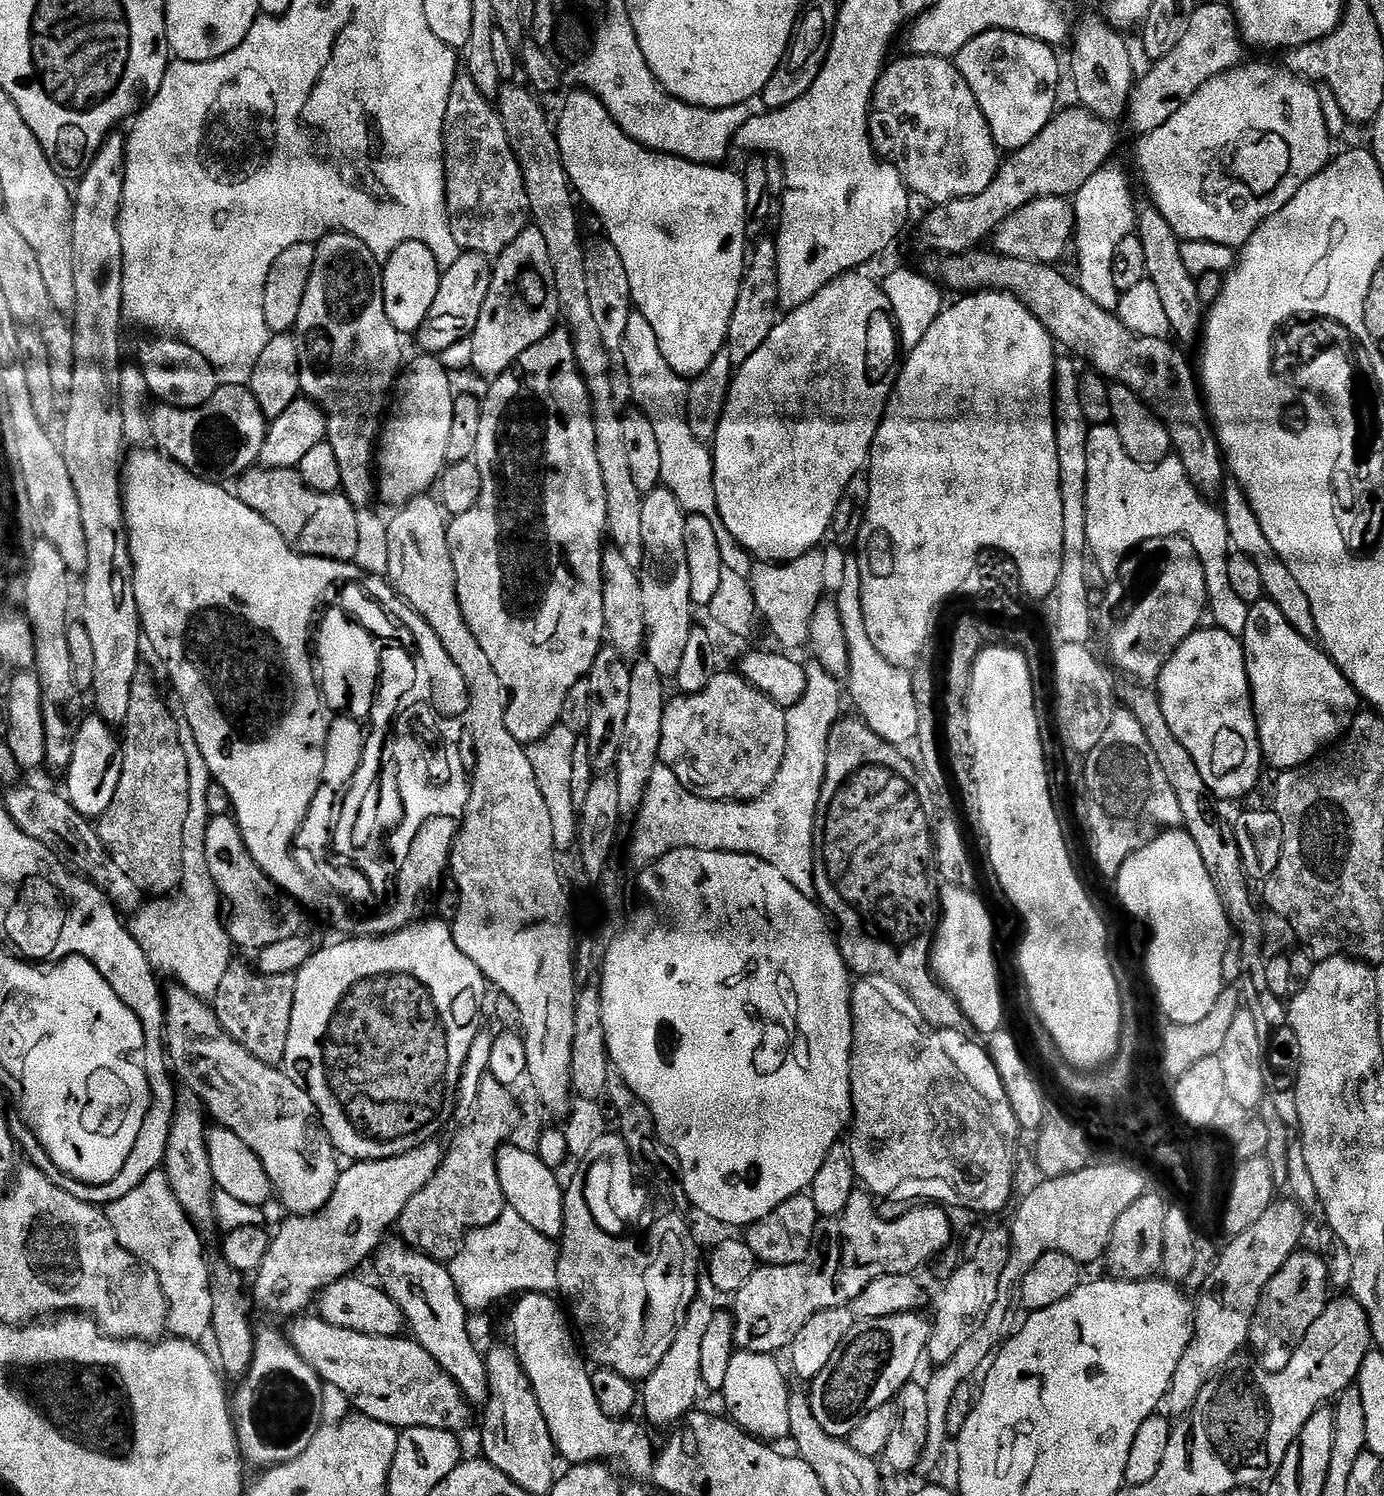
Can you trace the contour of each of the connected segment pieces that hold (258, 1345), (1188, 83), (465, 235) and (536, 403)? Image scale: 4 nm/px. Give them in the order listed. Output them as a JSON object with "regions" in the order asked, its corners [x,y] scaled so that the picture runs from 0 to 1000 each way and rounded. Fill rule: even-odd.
{"regions":[[[[204,890],[191,890],[184,894],[182,912],[179,918],[166,933],[168,951],[171,953],[171,963],[173,965],[174,974],[180,979],[186,979],[188,983],[200,981],[202,979],[212,977],[227,964],[228,958],[232,957],[234,946],[234,929],[231,919],[228,918],[211,901],[211,898]]],[[[868,2],[864,5],[854,25],[832,43],[832,46],[824,53],[823,51],[820,54],[814,68],[814,78],[822,86],[822,89],[832,88],[840,84],[845,76],[853,73],[853,68],[862,64],[871,54],[894,45],[900,39],[898,31],[896,20],[893,18],[893,9],[887,2]]],[[[337,49],[330,50],[328,57],[325,57],[325,68],[322,71],[322,79],[321,80],[321,124],[324,133],[325,154],[328,156],[328,162],[331,162],[331,164],[335,168],[345,168],[349,171],[358,172],[366,167],[366,164],[368,164],[368,162],[371,162],[371,159],[374,159],[374,156],[377,156],[379,152],[382,152],[383,132],[380,130],[380,122],[377,119],[374,106],[368,98],[368,92],[366,92],[366,87],[363,84],[363,79],[359,70],[351,63],[348,63],[348,60],[345,60],[345,57],[342,56],[342,52]]],[[[402,219],[392,229],[383,231],[361,251],[355,255],[353,263],[349,263],[348,285],[345,287],[345,298],[342,305],[348,315],[348,326],[341,340],[333,345],[326,346],[324,351],[324,364],[328,376],[328,386],[331,394],[331,402],[340,418],[340,424],[345,426],[346,438],[360,451],[361,459],[366,465],[364,482],[366,488],[371,491],[374,497],[382,499],[393,494],[405,483],[405,478],[415,457],[421,455],[427,449],[434,433],[438,430],[436,411],[435,410],[435,392],[436,384],[436,370],[439,357],[439,344],[438,344],[438,325],[435,325],[435,311],[432,311],[432,301],[429,293],[429,279],[426,263],[415,237],[413,223],[410,219]]]]}

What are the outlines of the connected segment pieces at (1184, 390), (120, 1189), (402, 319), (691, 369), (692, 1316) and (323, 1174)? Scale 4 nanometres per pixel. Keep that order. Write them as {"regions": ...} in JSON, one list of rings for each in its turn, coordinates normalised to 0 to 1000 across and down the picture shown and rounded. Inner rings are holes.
{"regions":[[[[703,167],[702,168],[676,170],[673,172],[674,174],[669,174],[666,179],[676,190],[683,193],[689,193],[691,197],[725,194],[735,198],[757,219],[757,223],[759,223],[761,228],[767,233],[772,233],[776,237],[781,238],[786,243],[786,245],[788,245],[803,257],[810,257],[816,261],[819,261],[821,265],[842,285],[842,287],[845,290],[847,302],[852,305],[853,308],[855,309],[857,317],[867,331],[871,333],[881,332],[886,323],[886,313],[883,308],[883,303],[881,297],[879,295],[876,287],[871,283],[871,273],[868,269],[868,264],[866,263],[865,257],[863,256],[862,247],[861,249],[858,247],[858,241],[849,233],[850,231],[844,226],[824,225],[822,223],[816,221],[814,216],[806,209],[800,209],[798,206],[793,205],[793,202],[788,202],[788,199],[785,199],[785,197],[780,193],[780,189],[775,188],[774,190],[765,182],[765,178],[751,176],[750,175],[741,175],[738,172],[724,171],[719,167],[711,168]]],[[[111,716],[109,717],[110,737],[103,750],[102,757],[100,758],[99,763],[97,764],[96,770],[93,773],[92,778],[82,789],[77,792],[64,792],[41,783],[39,786],[40,792],[45,795],[48,795],[48,798],[53,798],[53,801],[56,801],[59,803],[70,806],[77,806],[84,802],[91,801],[91,798],[94,798],[94,795],[97,795],[100,793],[109,783],[113,783],[118,777],[120,763],[123,761],[123,753],[124,752],[126,742],[127,741],[127,731],[129,727],[128,725],[124,725],[125,720],[122,719],[118,717],[112,717]]],[[[290,162],[290,164],[288,164],[288,167],[285,167],[285,170],[282,170],[280,174],[277,174],[276,181],[279,213],[285,215],[285,218],[290,223],[300,223],[305,218],[305,215],[308,215],[311,205],[314,205],[319,184],[311,164],[305,162]]],[[[418,60],[410,64],[408,73],[405,75],[405,83],[401,84],[403,98],[406,103],[408,113],[413,122],[415,130],[420,134],[423,134],[431,141],[432,146],[436,149],[438,159],[447,167],[449,172],[449,178],[452,178],[452,186],[455,186],[455,194],[457,195],[457,203],[459,208],[462,209],[473,218],[473,223],[475,223],[475,232],[478,234],[478,239],[484,242],[484,247],[487,247],[491,251],[502,253],[516,242],[519,236],[524,235],[527,221],[527,213],[530,210],[530,205],[533,202],[533,194],[538,185],[538,177],[539,176],[538,155],[540,154],[540,140],[539,135],[539,124],[538,118],[534,114],[528,115],[526,111],[515,111],[514,110],[502,110],[498,107],[493,107],[489,104],[483,104],[480,102],[473,102],[470,99],[465,99],[460,94],[456,94],[451,88],[444,82],[444,79],[435,71],[435,68],[428,61]]],[[[509,857],[505,859],[504,866],[500,870],[494,886],[487,894],[487,900],[484,900],[481,908],[475,910],[474,915],[464,925],[465,947],[477,955],[482,952],[491,953],[504,941],[503,935],[507,931],[507,894],[513,887],[513,881],[519,876],[518,872],[512,869],[518,868],[519,864],[516,859]]],[[[121,662],[118,667],[118,686],[120,688],[120,706],[124,709],[126,719],[135,724],[141,730],[145,737],[152,744],[158,753],[166,755],[181,766],[181,769],[189,777],[192,785],[197,791],[197,796],[209,808],[212,813],[227,813],[235,807],[241,798],[241,793],[247,783],[243,767],[231,752],[231,747],[225,735],[217,725],[213,725],[202,713],[189,713],[186,707],[181,705],[175,699],[169,697],[166,691],[159,685],[154,672],[147,668],[142,674],[130,674],[130,676],[124,676],[124,666]]]]}

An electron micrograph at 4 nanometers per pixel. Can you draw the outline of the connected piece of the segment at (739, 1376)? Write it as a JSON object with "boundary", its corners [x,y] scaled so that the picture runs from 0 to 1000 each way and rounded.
{"boundary":[[[530,903],[527,914],[525,915],[525,926],[522,931],[525,946],[542,960],[553,964],[561,964],[571,958],[571,927],[560,906]]]}

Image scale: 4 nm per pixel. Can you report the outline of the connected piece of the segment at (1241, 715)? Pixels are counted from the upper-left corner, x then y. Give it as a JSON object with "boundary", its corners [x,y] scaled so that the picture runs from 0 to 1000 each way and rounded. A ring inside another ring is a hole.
{"boundary":[[[879,419],[860,423],[839,444],[834,460],[838,466],[840,477],[842,477],[845,491],[848,491],[848,493],[857,499],[857,504],[863,507],[866,517],[868,517],[868,523],[871,523],[874,530],[882,535],[896,535],[901,529],[906,529],[910,521],[912,506],[910,494],[908,491],[908,479],[905,477],[905,463],[902,461],[898,430]]]}

